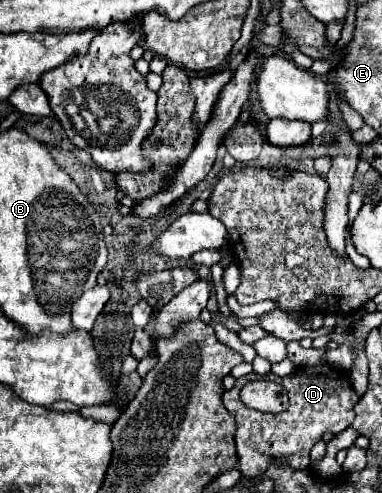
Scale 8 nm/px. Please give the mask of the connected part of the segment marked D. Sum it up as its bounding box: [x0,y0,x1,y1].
[223,363,359,477]

